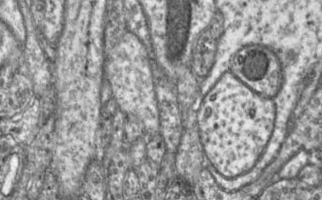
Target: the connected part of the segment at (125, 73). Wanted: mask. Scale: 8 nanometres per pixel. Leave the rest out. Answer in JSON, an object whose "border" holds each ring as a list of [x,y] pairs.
{"border":[[[127,30],[110,52],[105,53],[104,79],[110,83],[112,98],[118,108],[136,116],[143,124],[144,133],[155,136],[160,133],[160,113],[151,63],[143,42]]]}

